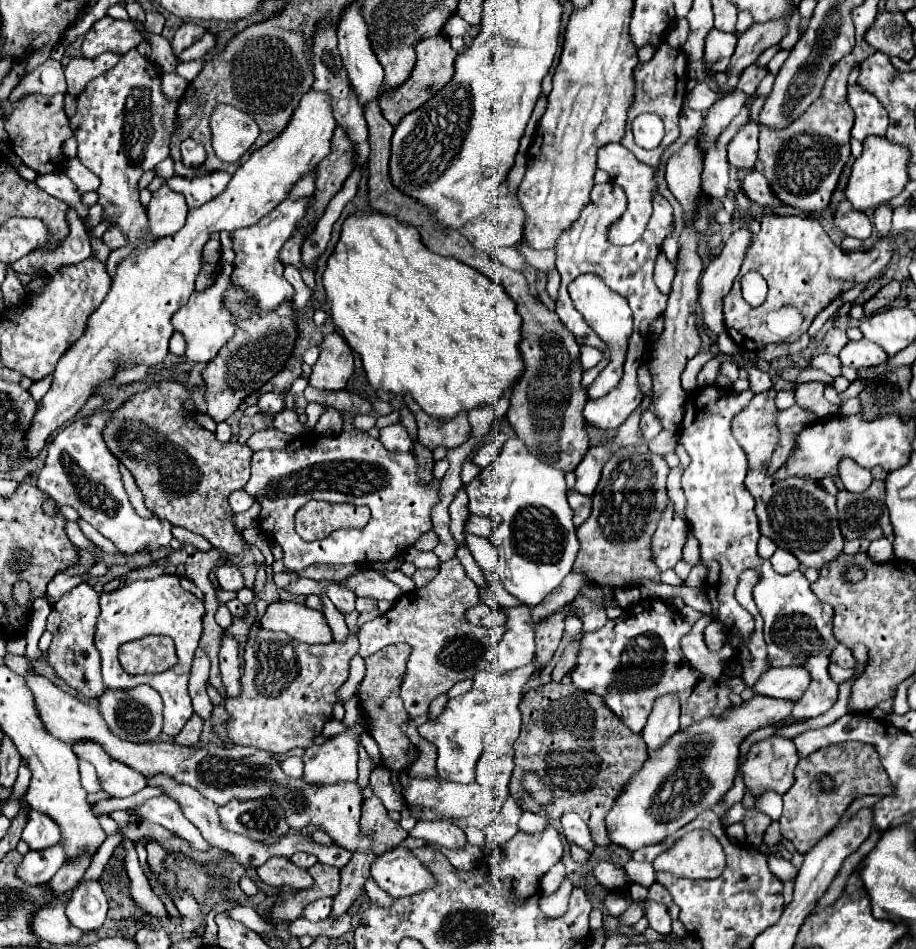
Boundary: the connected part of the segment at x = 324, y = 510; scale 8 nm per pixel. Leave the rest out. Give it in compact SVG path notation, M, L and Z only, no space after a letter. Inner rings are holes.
M308 501L296 513L296 533L304 541L314 541L314 539L324 539L338 529L364 527L368 519L370 519L368 507Z

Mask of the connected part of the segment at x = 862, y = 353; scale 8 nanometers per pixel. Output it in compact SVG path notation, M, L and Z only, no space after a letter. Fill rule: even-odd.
M868 339L862 341L850 341L842 351L840 351L840 361L844 367L852 369L862 369L862 367L876 367L882 365L888 359L884 349L874 345Z

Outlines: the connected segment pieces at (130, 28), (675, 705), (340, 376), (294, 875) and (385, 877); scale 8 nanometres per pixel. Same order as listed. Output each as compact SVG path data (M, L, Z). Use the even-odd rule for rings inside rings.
M102 17L96 21L90 31L84 35L82 55L98 57L106 51L116 55L126 55L130 49L136 49L144 41L144 35L136 29L132 21L118 21L112 17Z
M674 693L662 695L654 701L654 709L648 717L648 723L644 727L644 741L648 749L658 749L672 733L678 731L680 723L680 699Z
M328 333L322 341L322 353L312 367L310 385L322 391L338 391L354 377L354 357L348 343L338 333Z
M272 857L272 861L266 861L260 869L256 869L258 879L266 885L280 887L280 885L292 885L296 889L308 889L314 885L314 879L308 871L296 869L290 859L286 857Z
M396 847L384 857L378 857L370 869L376 883L394 899L410 897L434 885L434 877L428 867L424 867L410 849Z

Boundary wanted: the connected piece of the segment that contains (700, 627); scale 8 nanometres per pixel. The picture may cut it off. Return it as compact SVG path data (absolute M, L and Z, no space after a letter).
M703 615L690 629L688 635L682 637L680 645L682 651L686 655L686 659L690 661L690 665L694 669L698 669L700 673L718 679L724 671L722 671L722 659L728 659L733 656L733 649L730 644L724 644L719 653L708 651L706 643L704 643L704 630L713 620L712 617Z

